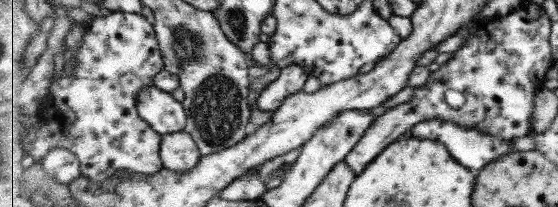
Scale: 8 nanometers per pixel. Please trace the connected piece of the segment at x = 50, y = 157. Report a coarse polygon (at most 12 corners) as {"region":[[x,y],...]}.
{"region":[[64,148],[50,151],[41,165],[59,184],[82,175],[80,159]]}

